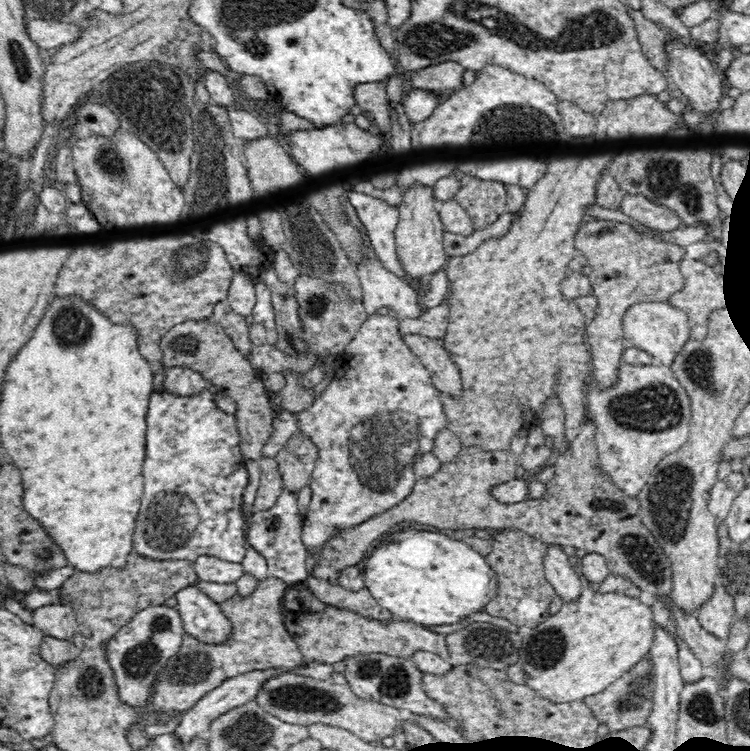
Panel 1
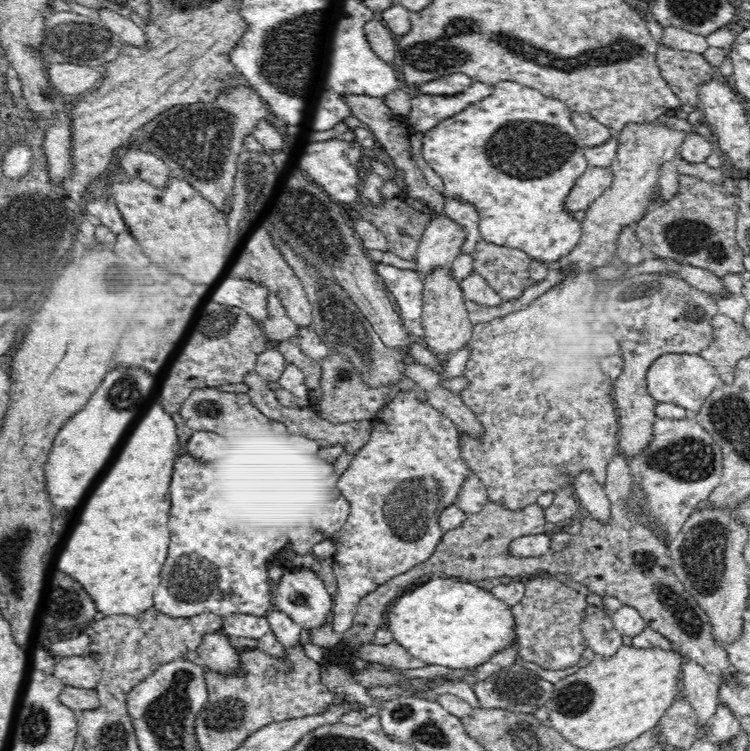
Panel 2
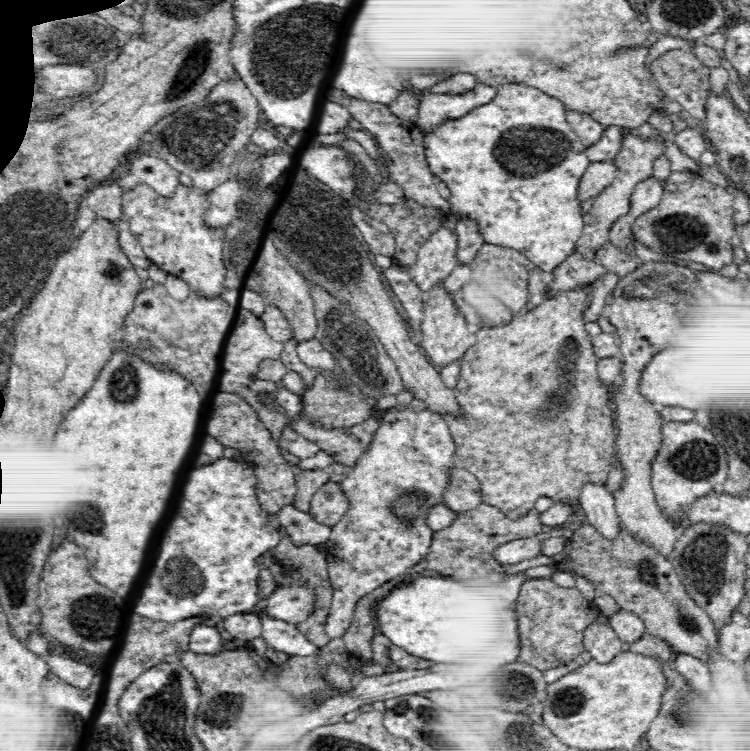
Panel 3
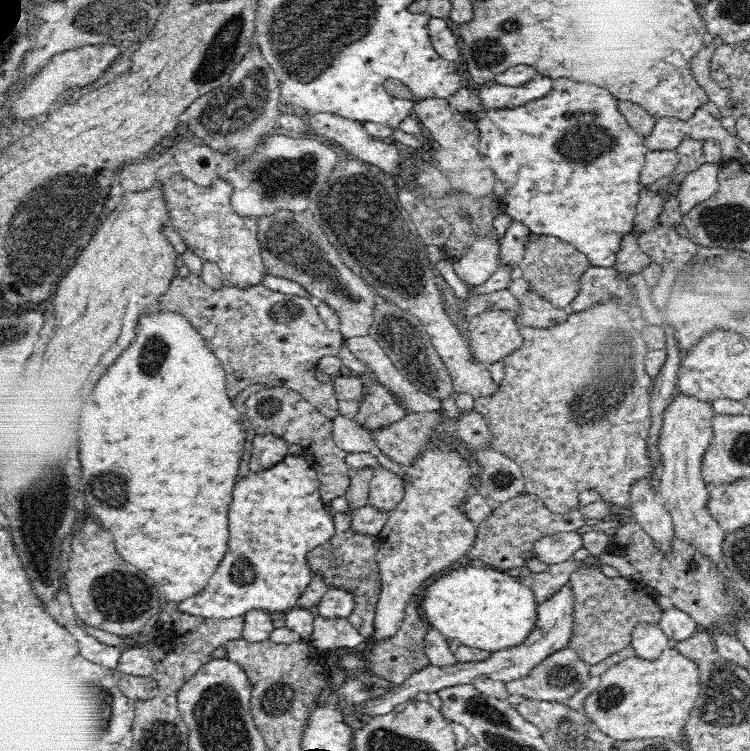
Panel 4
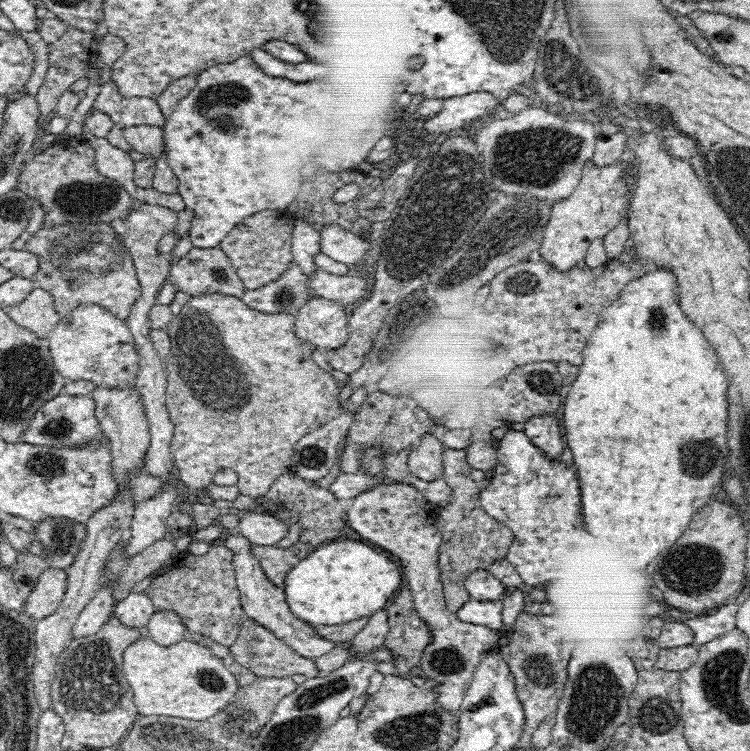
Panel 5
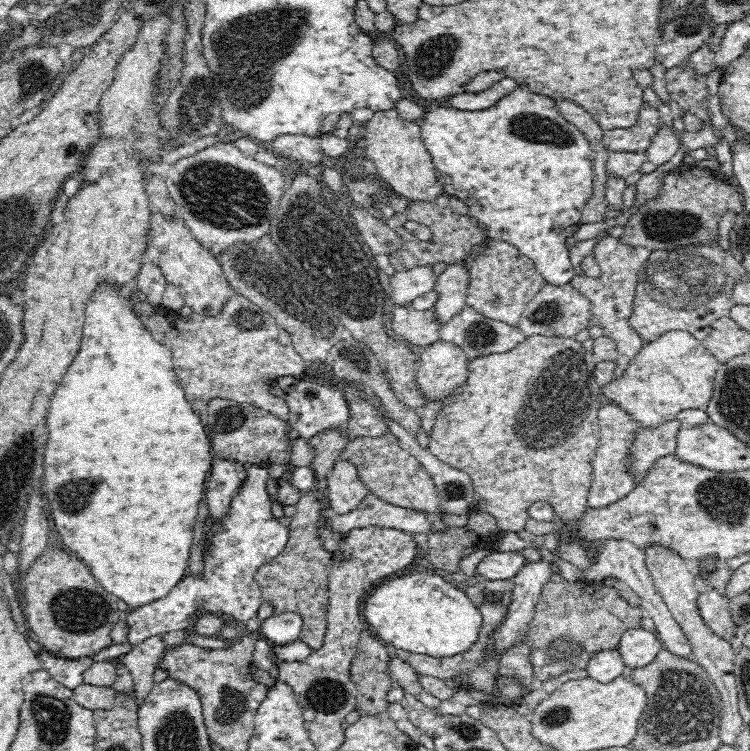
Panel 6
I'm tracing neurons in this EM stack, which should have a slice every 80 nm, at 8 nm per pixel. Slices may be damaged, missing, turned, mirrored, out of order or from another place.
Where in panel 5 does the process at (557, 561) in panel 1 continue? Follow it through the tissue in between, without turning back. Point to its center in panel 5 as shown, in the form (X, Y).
(165, 629)

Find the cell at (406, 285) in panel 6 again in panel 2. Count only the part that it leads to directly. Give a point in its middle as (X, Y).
(443, 240)

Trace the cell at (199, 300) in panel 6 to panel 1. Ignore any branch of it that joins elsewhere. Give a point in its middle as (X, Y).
(126, 187)

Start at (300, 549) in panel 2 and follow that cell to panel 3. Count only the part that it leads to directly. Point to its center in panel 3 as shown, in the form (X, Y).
(304, 529)

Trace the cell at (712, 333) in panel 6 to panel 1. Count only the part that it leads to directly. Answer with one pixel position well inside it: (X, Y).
(703, 292)

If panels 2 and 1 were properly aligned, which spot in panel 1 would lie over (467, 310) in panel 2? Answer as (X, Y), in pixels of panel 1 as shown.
(440, 243)

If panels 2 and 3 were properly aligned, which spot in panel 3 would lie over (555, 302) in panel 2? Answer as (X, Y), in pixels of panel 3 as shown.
(556, 303)

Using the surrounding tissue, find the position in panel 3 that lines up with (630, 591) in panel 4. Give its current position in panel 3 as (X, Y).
(583, 600)

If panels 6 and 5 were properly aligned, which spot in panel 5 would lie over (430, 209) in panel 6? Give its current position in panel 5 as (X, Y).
(333, 175)

